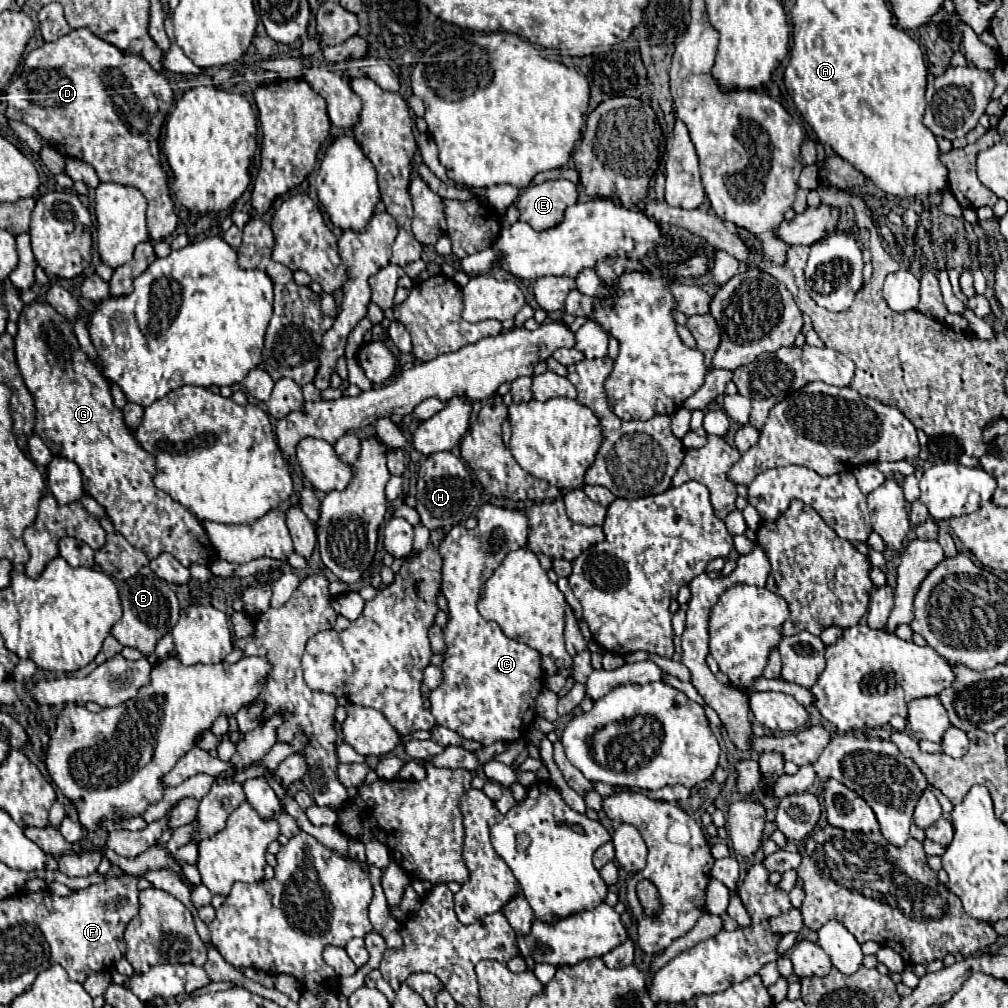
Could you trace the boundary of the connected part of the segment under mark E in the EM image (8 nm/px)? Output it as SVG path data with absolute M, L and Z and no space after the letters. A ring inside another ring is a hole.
M558 179L528 187L516 199L516 207L520 211L520 221L536 231L546 231L562 221L566 207L574 205L576 199L576 185L568 179Z

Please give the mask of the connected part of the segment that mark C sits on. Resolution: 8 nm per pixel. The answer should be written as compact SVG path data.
M482 505L476 513L478 525L464 529L454 525L442 545L442 587L448 601L448 623L444 631L446 651L442 653L442 685L430 691L430 711L436 723L456 731L460 737L480 745L494 741L512 743L522 739L536 719L536 697L542 691L540 653L524 643L508 639L502 629L492 629L476 605L482 585L490 579L504 557L526 545L528 519L522 511L508 511L496 505Z

